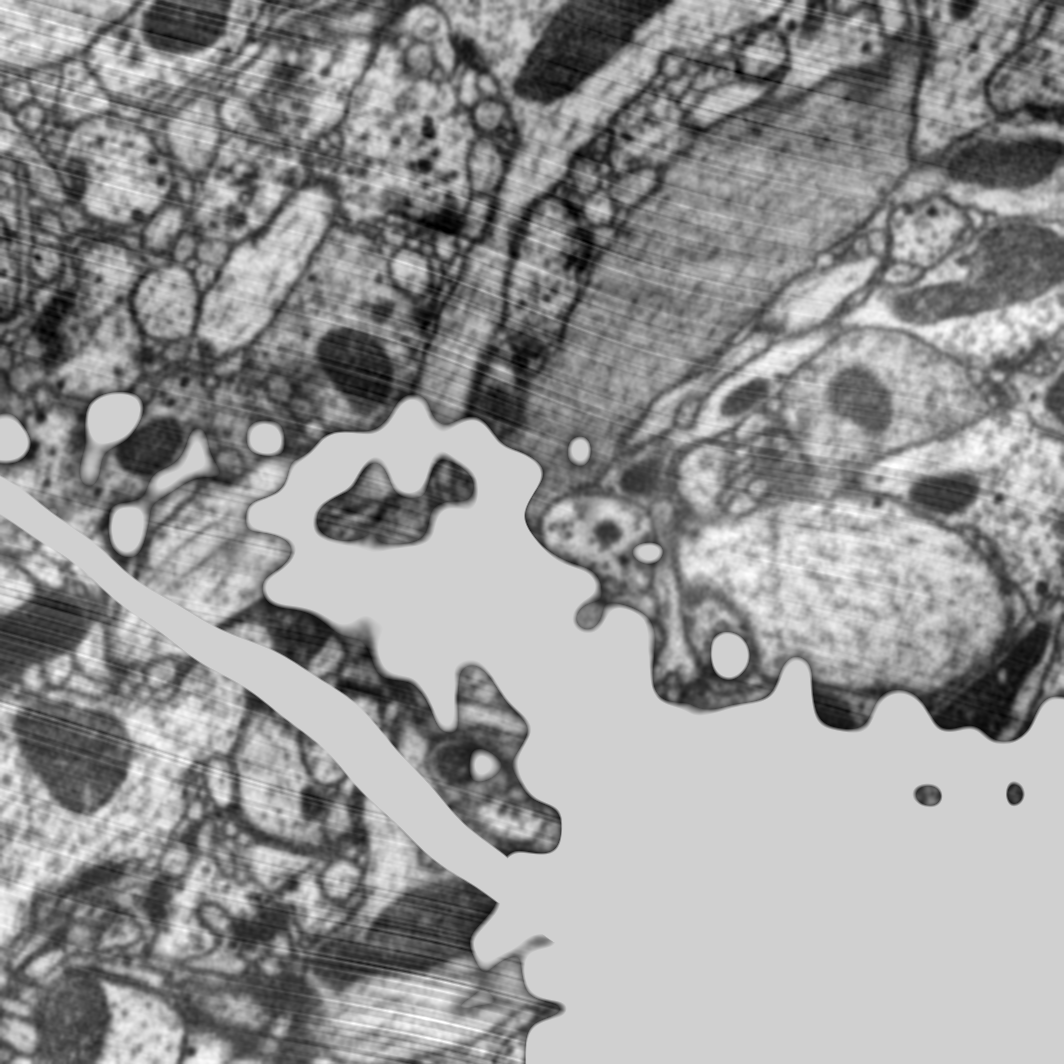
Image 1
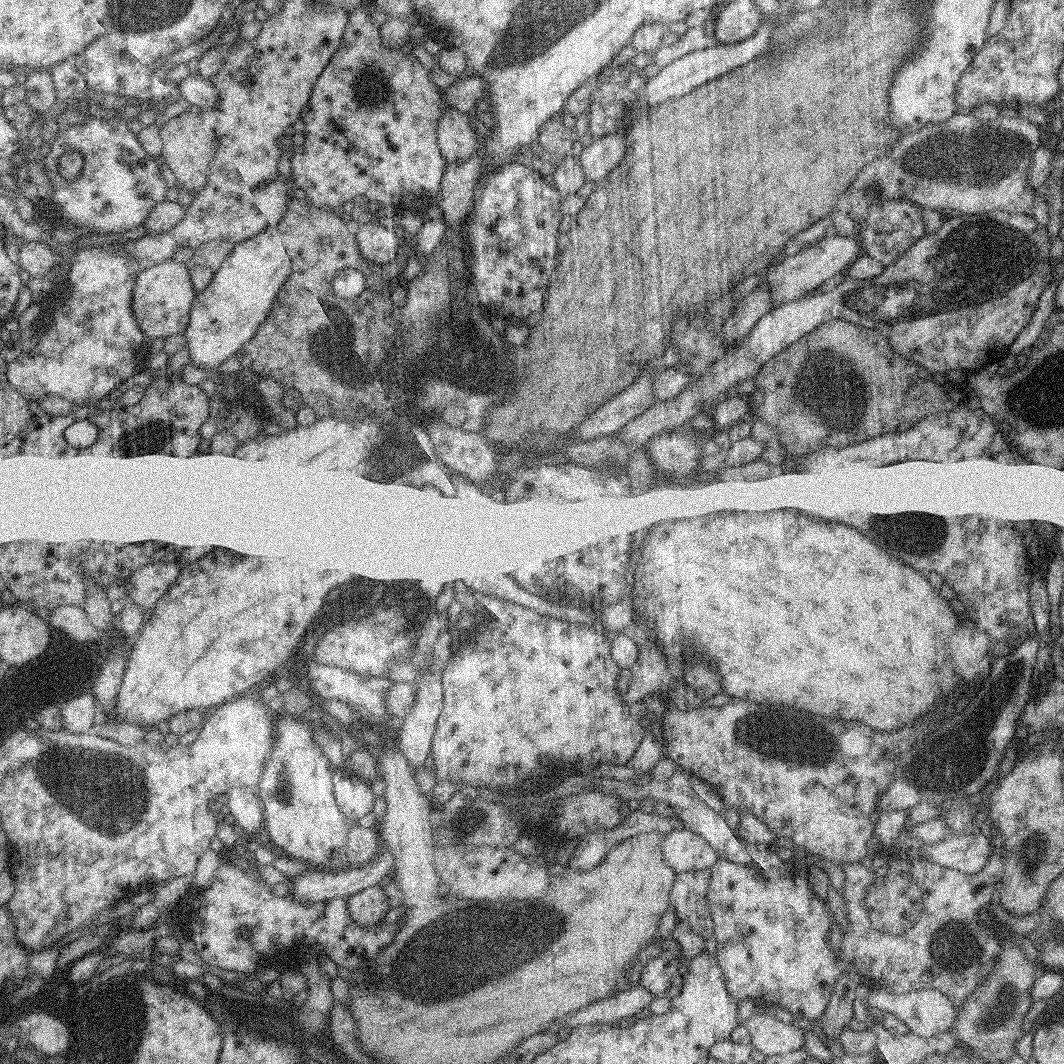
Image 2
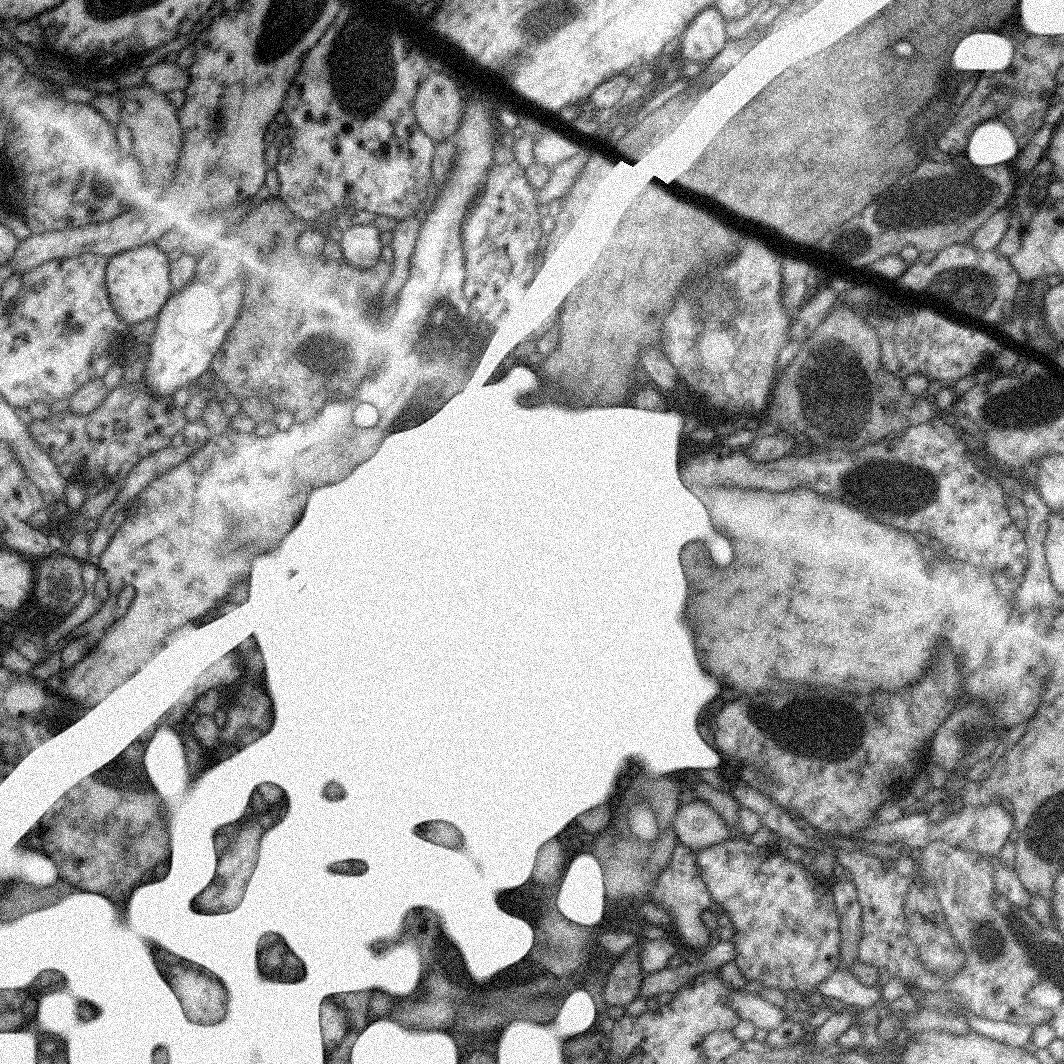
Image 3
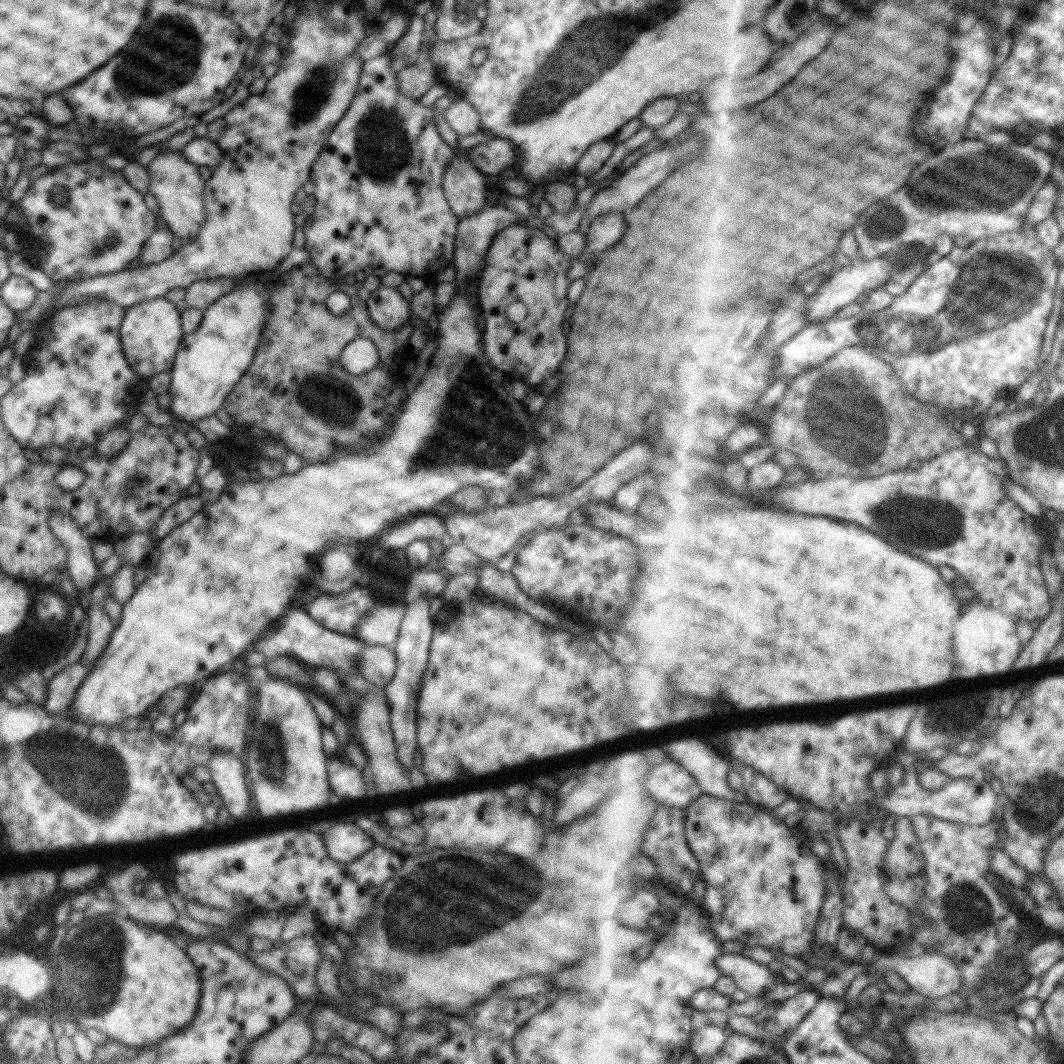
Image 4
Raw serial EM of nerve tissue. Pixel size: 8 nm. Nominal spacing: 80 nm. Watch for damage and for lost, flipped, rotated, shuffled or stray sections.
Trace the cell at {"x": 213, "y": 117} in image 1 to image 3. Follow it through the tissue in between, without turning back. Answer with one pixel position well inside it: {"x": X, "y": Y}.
{"x": 157, "y": 137}

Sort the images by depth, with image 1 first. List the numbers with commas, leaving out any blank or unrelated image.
1, 2, 4, 3

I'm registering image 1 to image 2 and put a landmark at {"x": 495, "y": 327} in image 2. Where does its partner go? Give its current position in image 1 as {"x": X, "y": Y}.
{"x": 517, "y": 361}

